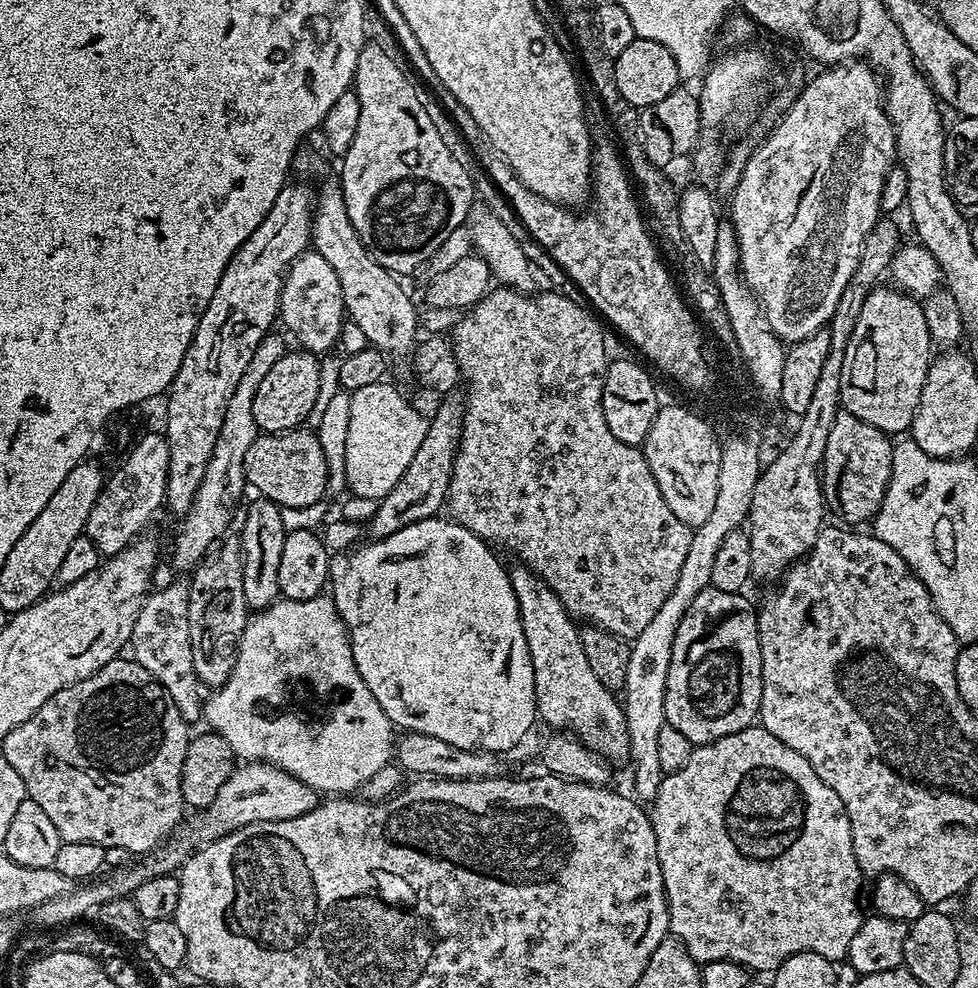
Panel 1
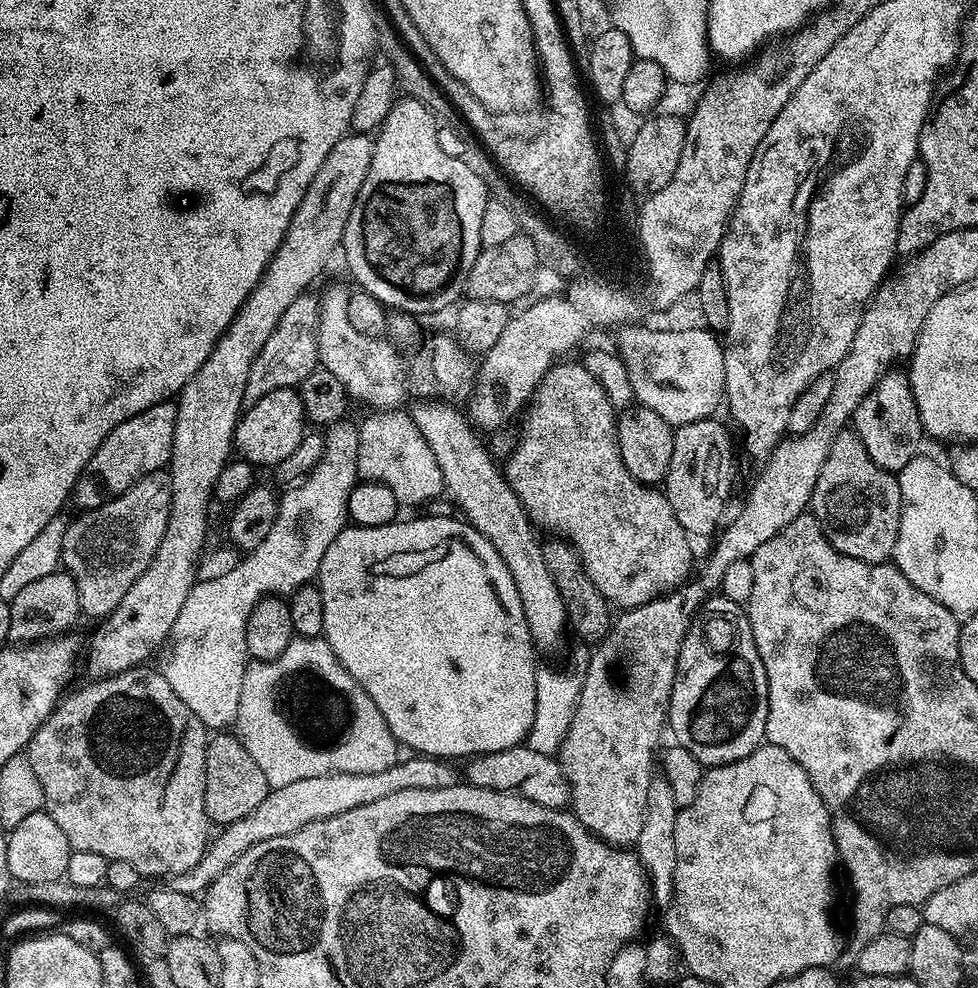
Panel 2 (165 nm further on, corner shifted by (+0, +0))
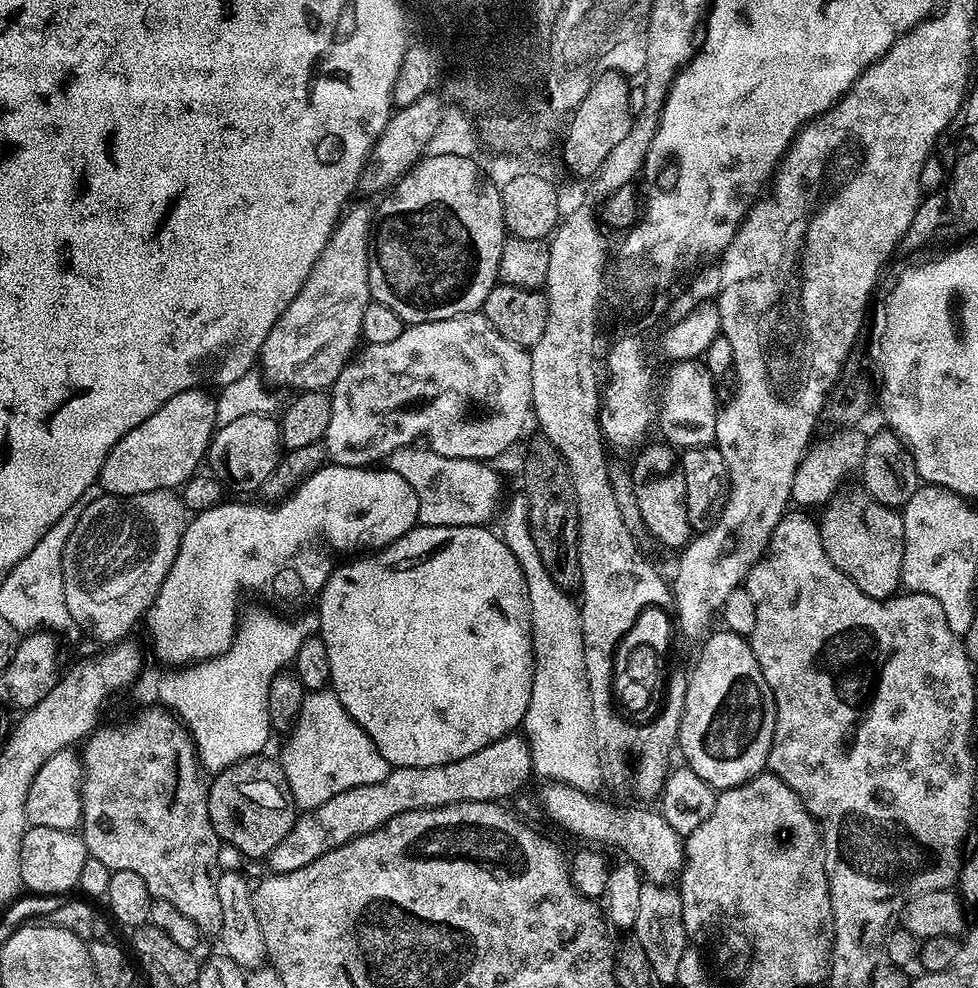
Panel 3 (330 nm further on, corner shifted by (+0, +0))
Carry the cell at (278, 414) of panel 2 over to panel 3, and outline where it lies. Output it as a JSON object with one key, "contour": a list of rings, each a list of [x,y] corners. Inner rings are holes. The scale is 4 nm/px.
{"contour":[[[263,412],[246,414],[246,418],[238,418],[234,422],[219,425],[213,435],[212,443],[208,445],[206,460],[209,465],[212,463],[211,471],[221,481],[255,493],[266,482],[266,478],[270,478],[281,455],[279,419],[275,415]]]}

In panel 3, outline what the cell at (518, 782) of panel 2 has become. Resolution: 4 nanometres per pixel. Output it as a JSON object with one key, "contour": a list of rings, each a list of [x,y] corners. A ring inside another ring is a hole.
{"contour":[[[544,782],[540,785],[540,804],[558,827],[565,828],[572,836],[621,848],[624,856],[638,867],[647,881],[662,886],[683,869],[684,840],[659,811],[652,809],[651,812],[648,806],[619,808],[608,800],[599,800],[599,795],[583,792],[570,784]]]}

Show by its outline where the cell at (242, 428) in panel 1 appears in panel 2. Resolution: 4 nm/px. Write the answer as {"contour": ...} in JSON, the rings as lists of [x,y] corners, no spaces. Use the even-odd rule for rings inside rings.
{"contour":[[[312,294],[300,296],[290,306],[290,310],[286,310],[286,314],[282,314],[274,334],[270,334],[270,338],[266,338],[266,346],[262,346],[258,358],[254,358],[252,369],[246,378],[245,405],[262,398],[270,390],[289,387],[288,376],[292,376],[291,383],[298,386],[318,367],[320,355],[316,341],[317,319],[318,300],[315,295],[312,297]]]}

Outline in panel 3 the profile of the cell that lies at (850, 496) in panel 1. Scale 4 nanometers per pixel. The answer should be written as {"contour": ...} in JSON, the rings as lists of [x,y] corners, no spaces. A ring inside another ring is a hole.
{"contour":[[[863,490],[837,491],[832,499],[823,505],[821,512],[824,513],[818,516],[820,541],[832,565],[838,570],[842,570],[842,574],[846,574],[846,578],[850,578],[850,582],[854,582],[854,586],[858,586],[858,590],[862,590],[862,594],[870,594],[870,598],[884,600],[889,596],[897,595],[902,588],[900,575],[902,574],[902,554],[904,553],[903,515],[897,509],[878,502],[870,493]]]}

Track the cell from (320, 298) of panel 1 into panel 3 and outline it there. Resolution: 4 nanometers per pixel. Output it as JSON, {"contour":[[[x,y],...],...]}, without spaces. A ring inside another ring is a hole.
{"contour":[[[483,311],[467,312],[454,318],[435,320],[425,324],[410,324],[405,327],[402,334],[394,342],[382,342],[361,347],[345,364],[342,374],[332,383],[330,395],[332,409],[330,410],[330,426],[326,426],[323,438],[324,451],[327,459],[336,464],[341,464],[344,470],[360,470],[365,466],[372,466],[375,460],[387,461],[392,452],[399,448],[407,448],[423,441],[427,447],[446,458],[474,459],[492,462],[495,456],[500,456],[524,432],[532,410],[532,387],[530,386],[530,358],[529,349],[510,342],[510,338],[502,338],[498,330],[494,330],[492,323],[485,318]]]}

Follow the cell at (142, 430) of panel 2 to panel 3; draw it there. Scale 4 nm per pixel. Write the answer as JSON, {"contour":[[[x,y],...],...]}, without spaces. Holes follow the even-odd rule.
{"contour":[[[191,388],[174,394],[146,422],[123,436],[102,462],[98,481],[101,489],[109,496],[133,496],[163,488],[176,490],[197,475],[196,467],[205,463],[208,445],[218,427],[216,401],[204,392],[207,391]]]}

